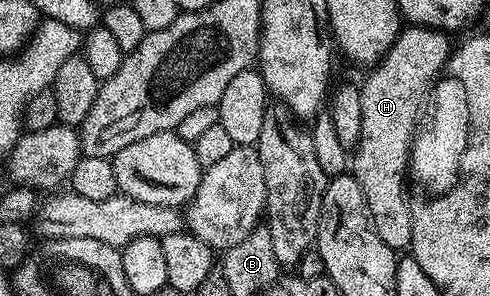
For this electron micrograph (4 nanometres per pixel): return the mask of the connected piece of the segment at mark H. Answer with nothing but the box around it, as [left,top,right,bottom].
[352,25,452,251]

